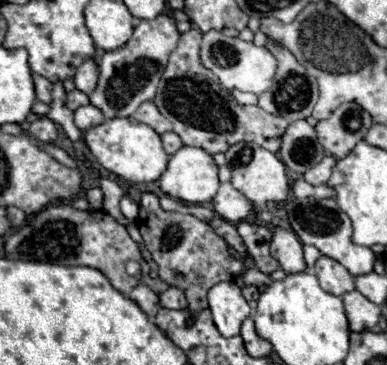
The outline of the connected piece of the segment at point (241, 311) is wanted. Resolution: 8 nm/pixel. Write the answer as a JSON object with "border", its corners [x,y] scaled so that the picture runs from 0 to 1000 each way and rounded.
{"border":[[[568,773],[548,784],[537,800],[537,833],[548,877],[574,921],[594,926],[620,915],[625,877],[646,860],[646,838],[610,773]]]}

